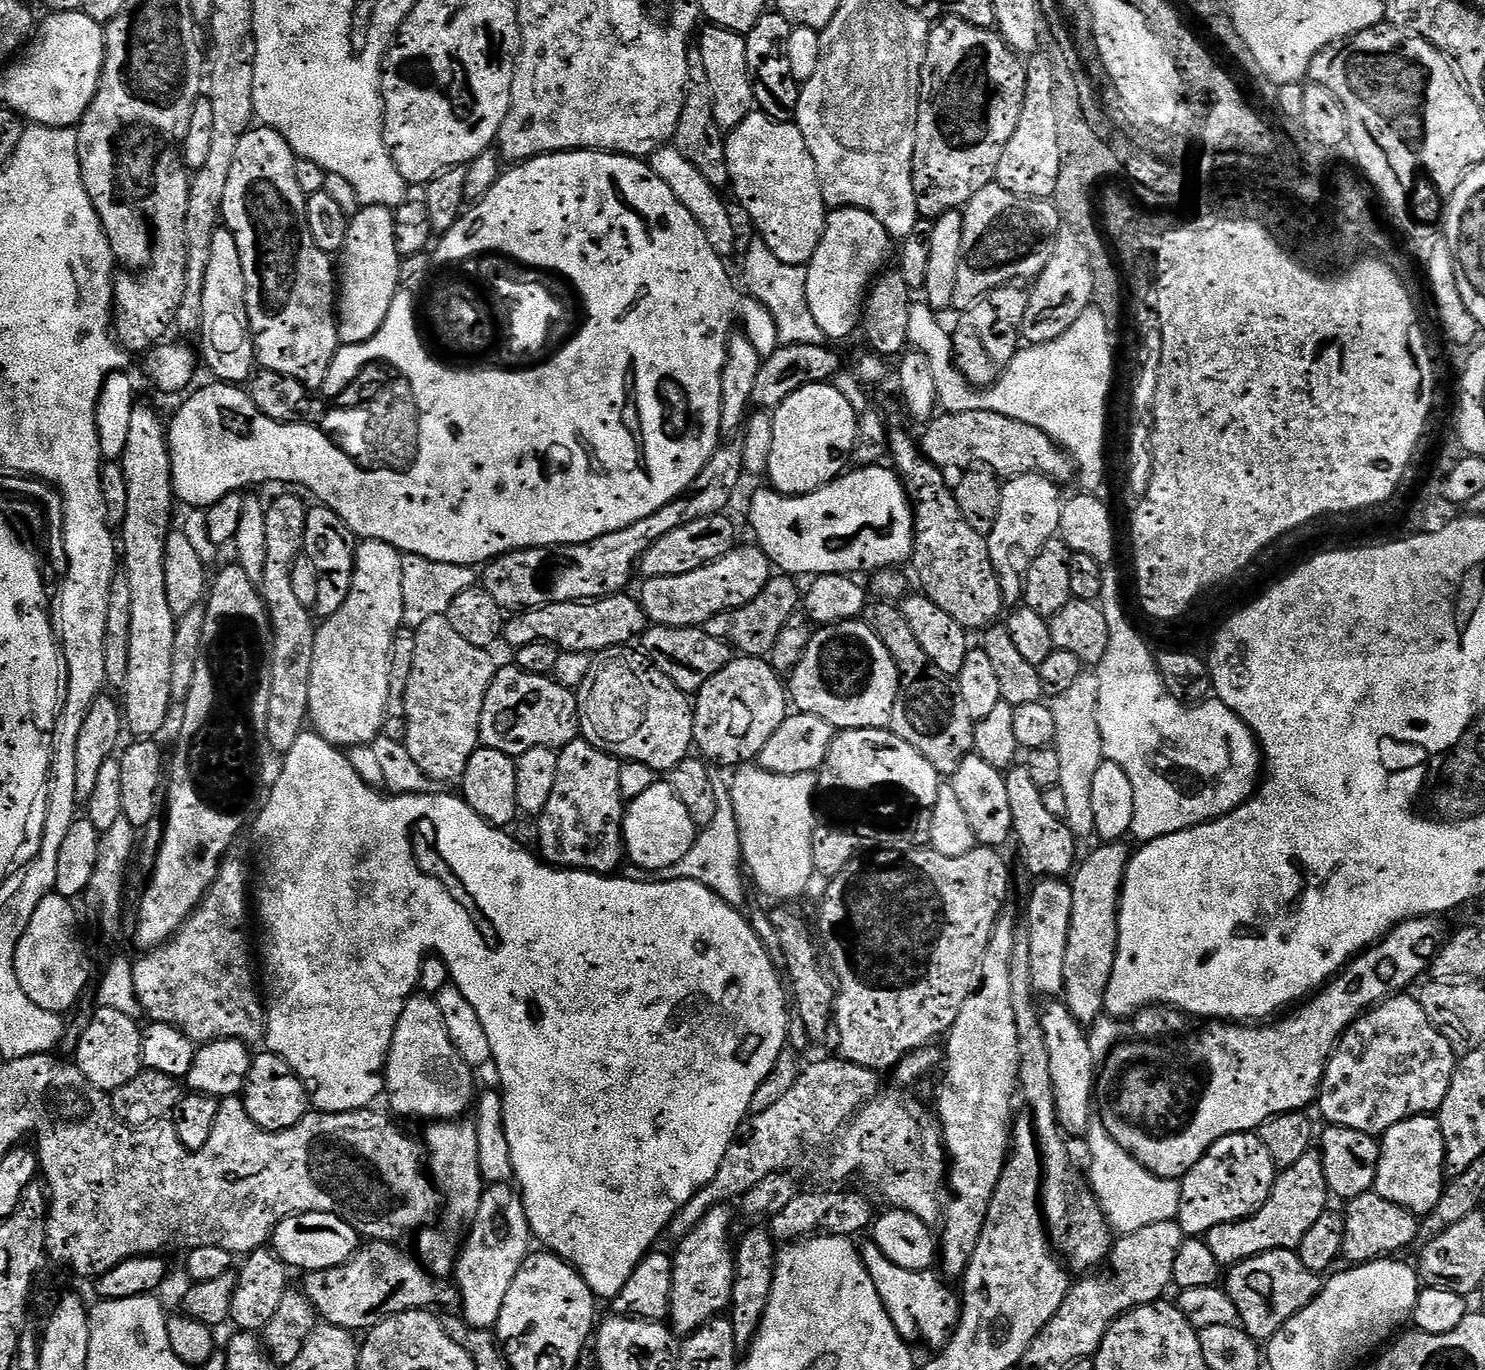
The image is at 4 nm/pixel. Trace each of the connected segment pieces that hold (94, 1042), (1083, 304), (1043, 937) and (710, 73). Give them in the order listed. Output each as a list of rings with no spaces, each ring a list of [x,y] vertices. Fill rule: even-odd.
[[[97,1007],[92,1013],[92,1020],[86,1026],[86,1030],[80,1036],[80,1041],[74,1053],[74,1063],[78,1070],[82,1070],[82,1074],[86,1074],[86,1078],[103,1092],[114,1093],[118,1090],[118,1086],[126,1086],[126,1082],[130,1082],[130,1078],[134,1078],[142,1070],[142,1042],[140,1034],[141,1025],[136,1025],[137,1021],[133,1017],[126,1014],[118,1014],[118,1010],[113,1008]]]
[[[1074,233],[1067,238],[1060,237],[1056,241],[1056,249],[1050,262],[1046,262],[1046,270],[1042,270],[1042,274],[1037,276],[1031,285],[1023,339],[1029,345],[1049,344],[1050,341],[1066,334],[1066,330],[1070,330],[1070,326],[1078,322],[1081,314],[1093,307],[1093,294],[1094,274],[1091,273],[1090,259],[1085,247],[1078,242]]]
[[[1044,878],[1033,890],[1028,900],[1028,933],[1030,934],[1030,970],[1034,974],[1034,990],[1041,997],[1056,998],[1063,993],[1064,975],[1066,974],[1066,942],[1070,938],[1070,918],[1074,910],[1074,894],[1072,885],[1064,878]]]
[[[708,26],[708,29],[702,32],[698,36],[698,47],[702,54],[702,62],[706,62],[706,78],[712,91],[714,118],[720,128],[731,130],[754,111],[756,104],[752,79],[746,66],[746,42],[741,33],[725,28]]]

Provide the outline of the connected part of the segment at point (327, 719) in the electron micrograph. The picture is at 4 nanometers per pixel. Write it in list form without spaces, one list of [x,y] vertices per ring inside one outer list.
[[[360,540],[350,594],[346,594],[338,614],[317,627],[314,642],[308,719],[315,732],[336,748],[368,746],[383,733],[392,643],[403,622],[401,552],[386,542]]]

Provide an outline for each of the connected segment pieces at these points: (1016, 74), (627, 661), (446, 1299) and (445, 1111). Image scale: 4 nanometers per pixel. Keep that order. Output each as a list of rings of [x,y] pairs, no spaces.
[[[946,16],[931,25],[928,33],[928,53],[924,59],[924,69],[920,72],[920,113],[916,127],[916,145],[914,146],[914,162],[912,163],[912,181],[914,182],[914,202],[917,217],[935,222],[942,214],[963,209],[978,194],[978,190],[996,179],[998,162],[1002,162],[1002,150],[1006,150],[1006,142],[1014,138],[1014,126],[1018,126],[1018,118],[1022,114],[1028,70],[1025,61],[1008,45],[999,31],[992,28],[979,28],[958,16]]]
[[[632,646],[597,652],[595,663],[575,689],[580,736],[623,762],[646,762],[658,774],[667,774],[693,751],[693,701],[666,674],[662,674]]]
[[[368,1240],[357,1247],[356,1253],[345,1264],[307,1273],[303,1277],[305,1280],[304,1284],[302,1283],[302,1290],[308,1295],[310,1302],[314,1302],[317,1317],[323,1323],[349,1330],[357,1330],[356,1328],[367,1330],[373,1328],[375,1324],[380,1324],[386,1318],[403,1312],[431,1309],[433,1307],[431,1304],[440,1303],[444,1308],[450,1307],[451,1304],[459,1305],[459,1291],[451,1283],[441,1282],[437,1277],[430,1275],[423,1264],[409,1256],[395,1243],[387,1240]]]
[[[413,994],[405,1000],[382,1075],[386,1081],[386,1100],[388,1096],[391,1111],[397,1117],[417,1116],[423,1122],[454,1120],[473,1107],[474,1070],[458,1054],[450,1030],[446,1030],[446,1018],[442,1018],[442,1010],[433,997]]]

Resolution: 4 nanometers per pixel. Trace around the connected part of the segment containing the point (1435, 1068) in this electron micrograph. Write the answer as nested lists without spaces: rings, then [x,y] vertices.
[[[1397,994],[1369,1008],[1353,1022],[1336,1043],[1332,1057],[1324,1071],[1318,1093],[1320,1112],[1329,1125],[1350,1130],[1362,1130],[1377,1138],[1390,1126],[1398,1126],[1411,1116],[1427,1116],[1439,1113],[1446,1092],[1456,1073],[1458,1052],[1451,1039],[1422,1010],[1419,999],[1412,994]]]

